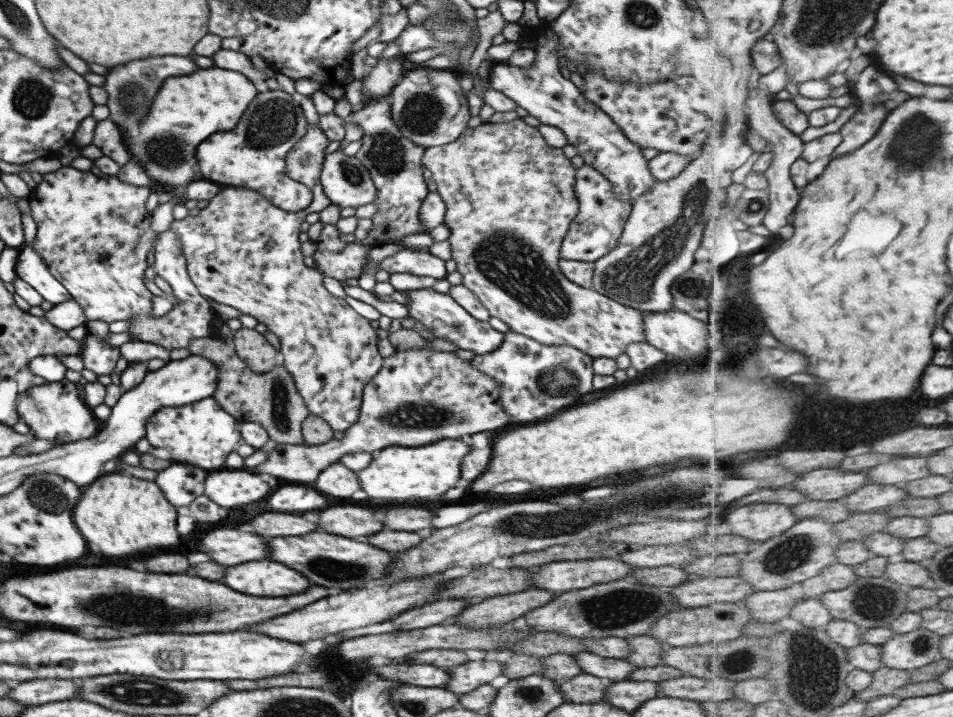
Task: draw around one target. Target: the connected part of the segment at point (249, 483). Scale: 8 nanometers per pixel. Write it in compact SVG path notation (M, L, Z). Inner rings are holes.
M244 468L234 469L232 472L224 472L222 469L207 476L204 495L224 508L256 502L270 492L268 483L262 480L261 475L244 472Z

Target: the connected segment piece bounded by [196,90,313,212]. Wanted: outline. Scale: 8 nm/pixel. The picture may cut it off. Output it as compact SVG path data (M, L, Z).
M281 90L262 92L248 106L234 130L212 134L198 146L196 158L200 172L212 182L252 189L281 209L302 210L311 203L313 194L287 176L285 158L306 134L307 126L301 104L294 101L292 95Z

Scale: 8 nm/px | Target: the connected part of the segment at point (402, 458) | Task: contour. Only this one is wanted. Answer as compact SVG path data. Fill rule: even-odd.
M438 439L417 447L387 446L376 452L366 470L358 472L358 480L370 498L390 498L394 502L440 498L460 478L460 462L470 452L464 440L467 439Z

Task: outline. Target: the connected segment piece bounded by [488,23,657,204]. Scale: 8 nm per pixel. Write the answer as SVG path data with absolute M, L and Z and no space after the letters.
M549 23L543 24L548 24L548 27L547 30L544 32L544 37L540 37L540 39L537 40L537 46L534 48L534 65L530 66L530 68L521 68L519 66L508 65L506 62L495 63L492 66L489 74L489 89L501 92L508 98L511 98L518 107L521 107L524 110L526 110L530 116L538 119L541 124L548 126L557 126L558 128L560 128L560 130L562 130L562 132L566 135L567 144L575 146L575 148L579 152L579 155L582 156L582 158L585 160L585 164L587 164L588 166L593 166L600 174L603 174L604 177L608 179L608 181L610 181L612 186L614 186L613 192L615 196L617 196L617 198L619 198L622 202L630 202L631 204L633 204L638 197L650 192L650 187L654 187L654 185L656 185L657 180L654 178L654 175L650 172L648 166L649 160L647 160L644 157L644 155L642 155L642 148L640 148L635 142L632 142L629 138L626 138L626 135L619 129L618 125L612 122L612 118L610 118L608 114L605 114L604 112L602 112L602 110L600 110L600 108L598 108L598 106L592 104L593 102L586 100L586 97L579 91L579 89L570 80L564 78L564 76L560 73L560 61L558 61L558 56L555 48L555 46L558 46L557 36L551 31L551 28L549 28Z

